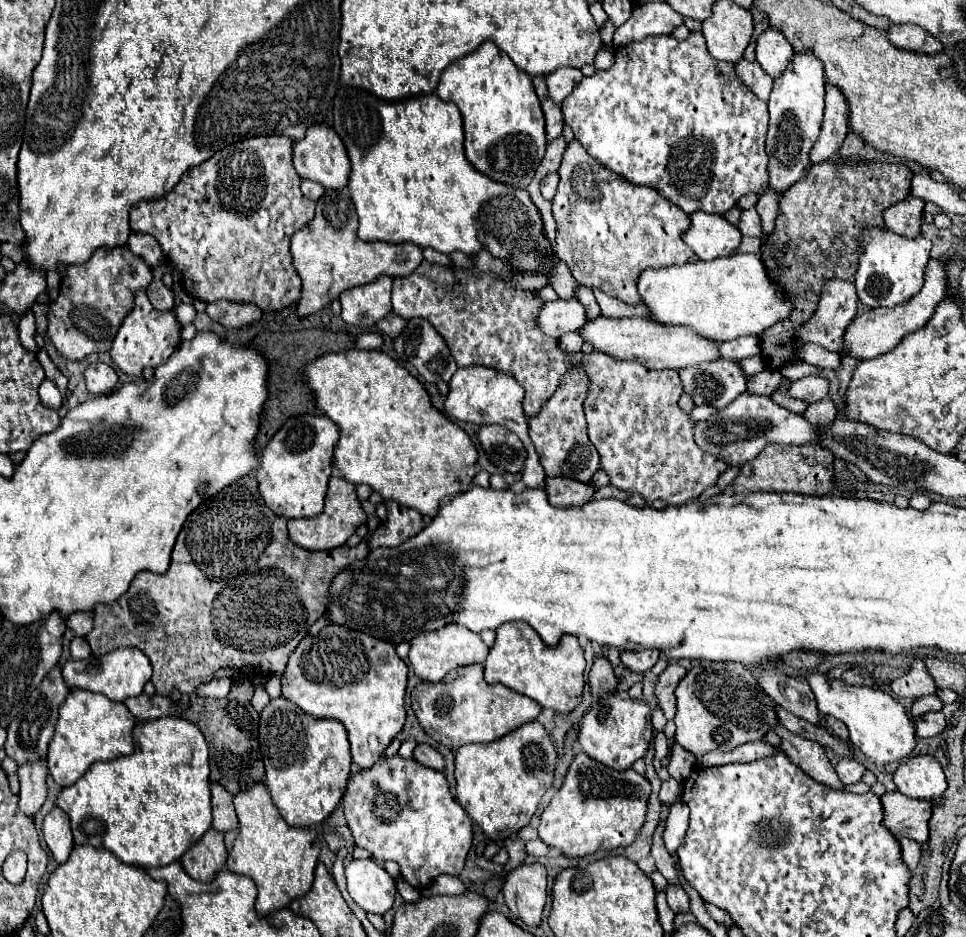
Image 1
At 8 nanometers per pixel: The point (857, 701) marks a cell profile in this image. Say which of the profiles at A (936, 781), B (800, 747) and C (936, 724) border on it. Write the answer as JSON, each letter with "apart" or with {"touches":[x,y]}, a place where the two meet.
{"A":{"touches":[906,758]},"B":"apart","C":{"touches":[914,728]}}

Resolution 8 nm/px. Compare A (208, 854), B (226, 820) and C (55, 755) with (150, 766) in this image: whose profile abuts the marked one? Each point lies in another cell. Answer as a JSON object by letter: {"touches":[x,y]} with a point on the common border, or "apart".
{"A":{"touches":[194,843]},"B":{"touches":[211,804]},"C":{"touches":[107,760]}}

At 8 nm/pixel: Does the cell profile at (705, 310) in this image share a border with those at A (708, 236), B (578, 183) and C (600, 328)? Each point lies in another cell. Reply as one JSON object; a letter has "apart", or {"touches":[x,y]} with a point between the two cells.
{"A":{"touches":[716,257]},"B":{"touches":[656,268]},"C":{"touches":[686,326]}}

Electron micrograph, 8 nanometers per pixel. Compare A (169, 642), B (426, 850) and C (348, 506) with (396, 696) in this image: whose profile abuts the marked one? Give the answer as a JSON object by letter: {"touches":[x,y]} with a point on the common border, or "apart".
{"A":{"touches":[291,654]},"B":{"touches":[370,765]},"C":"apart"}

